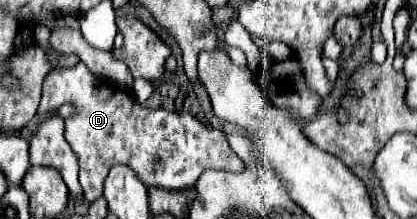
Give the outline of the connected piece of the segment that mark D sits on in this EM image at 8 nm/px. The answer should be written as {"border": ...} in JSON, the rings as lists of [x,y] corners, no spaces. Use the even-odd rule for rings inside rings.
{"border":[[[84,62],[74,68],[52,70],[44,78],[38,116],[52,114],[69,102],[76,104],[78,116],[68,118],[66,140],[78,156],[80,184],[88,202],[102,196],[104,178],[116,164],[132,168],[142,184],[164,190],[190,190],[206,168],[228,172],[244,170],[244,162],[232,152],[224,132],[206,128],[192,114],[142,108],[130,90],[102,82],[86,68]]]}

